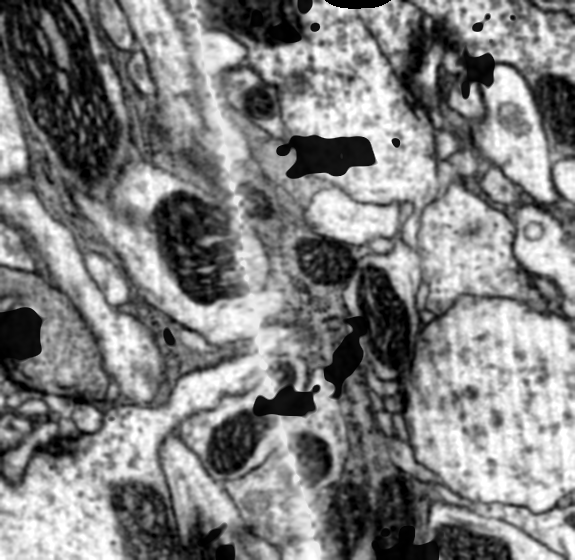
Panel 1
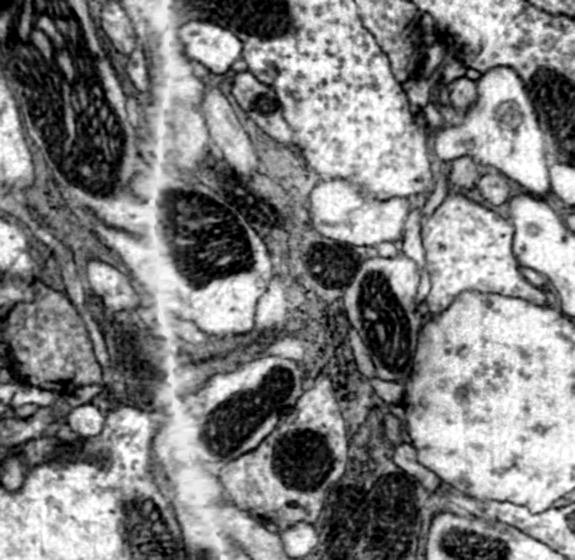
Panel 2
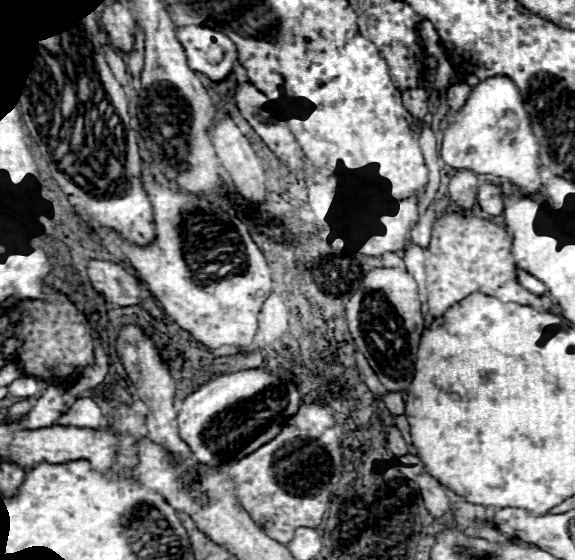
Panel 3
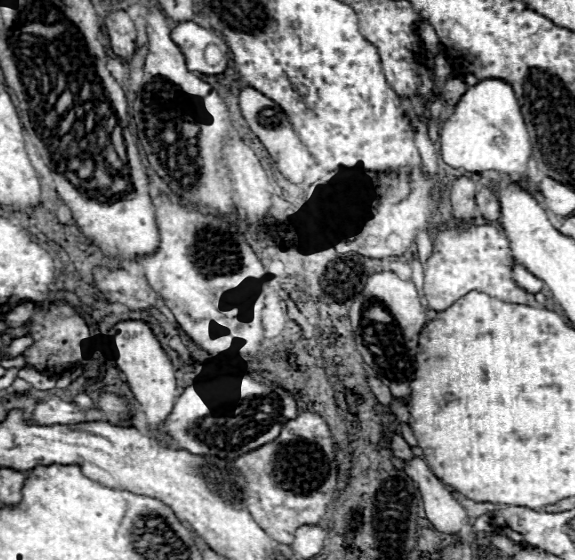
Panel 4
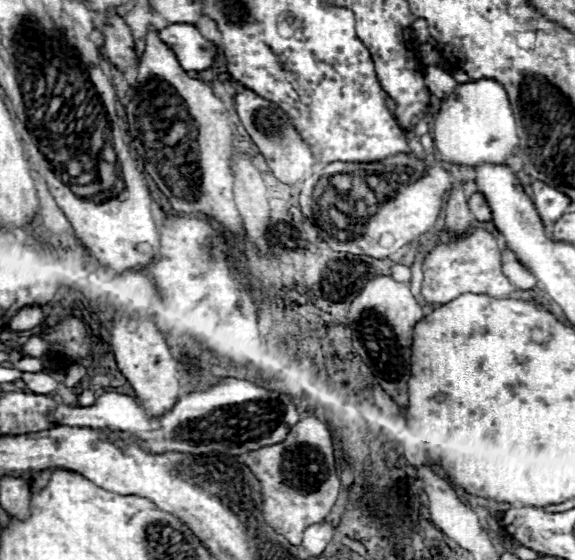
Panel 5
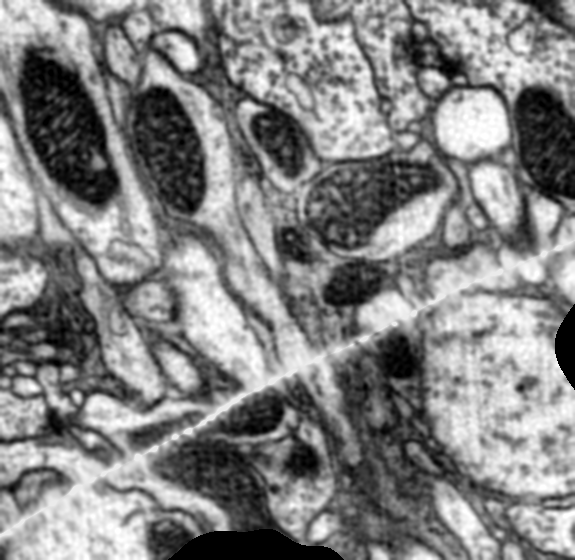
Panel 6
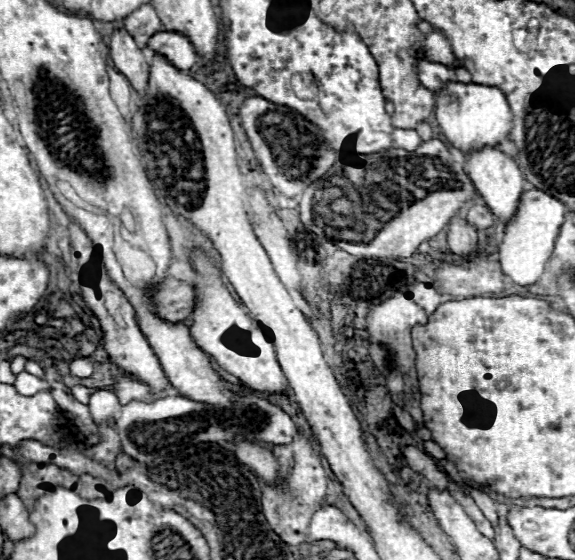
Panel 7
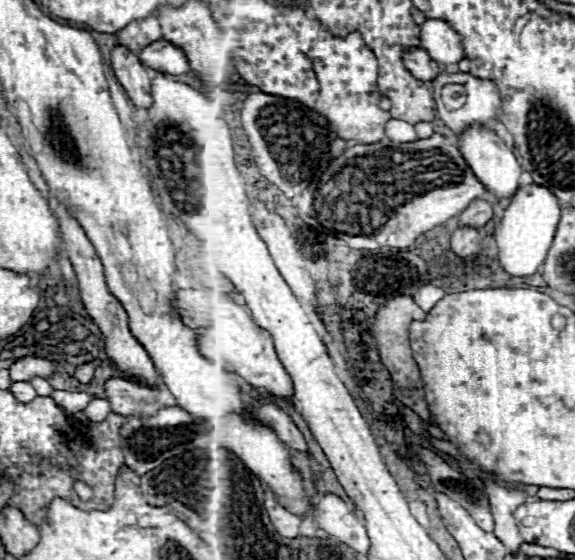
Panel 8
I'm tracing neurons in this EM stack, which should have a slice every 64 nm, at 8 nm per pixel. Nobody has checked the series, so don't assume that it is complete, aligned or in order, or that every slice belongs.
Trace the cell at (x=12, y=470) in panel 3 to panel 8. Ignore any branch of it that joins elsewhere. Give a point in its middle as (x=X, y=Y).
(x=20, y=537)

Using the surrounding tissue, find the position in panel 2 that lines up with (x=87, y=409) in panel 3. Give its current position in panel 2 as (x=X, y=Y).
(x=88, y=416)

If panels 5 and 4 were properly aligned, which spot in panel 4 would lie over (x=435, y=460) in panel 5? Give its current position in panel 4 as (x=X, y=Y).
(x=429, y=461)

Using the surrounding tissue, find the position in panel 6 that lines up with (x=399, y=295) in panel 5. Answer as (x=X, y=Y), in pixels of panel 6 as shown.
(x=399, y=301)

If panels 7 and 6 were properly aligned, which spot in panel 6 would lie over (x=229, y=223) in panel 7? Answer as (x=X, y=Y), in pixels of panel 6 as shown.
(x=223, y=226)

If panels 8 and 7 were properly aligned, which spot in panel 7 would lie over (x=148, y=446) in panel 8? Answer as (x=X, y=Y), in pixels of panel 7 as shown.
(x=148, y=439)

